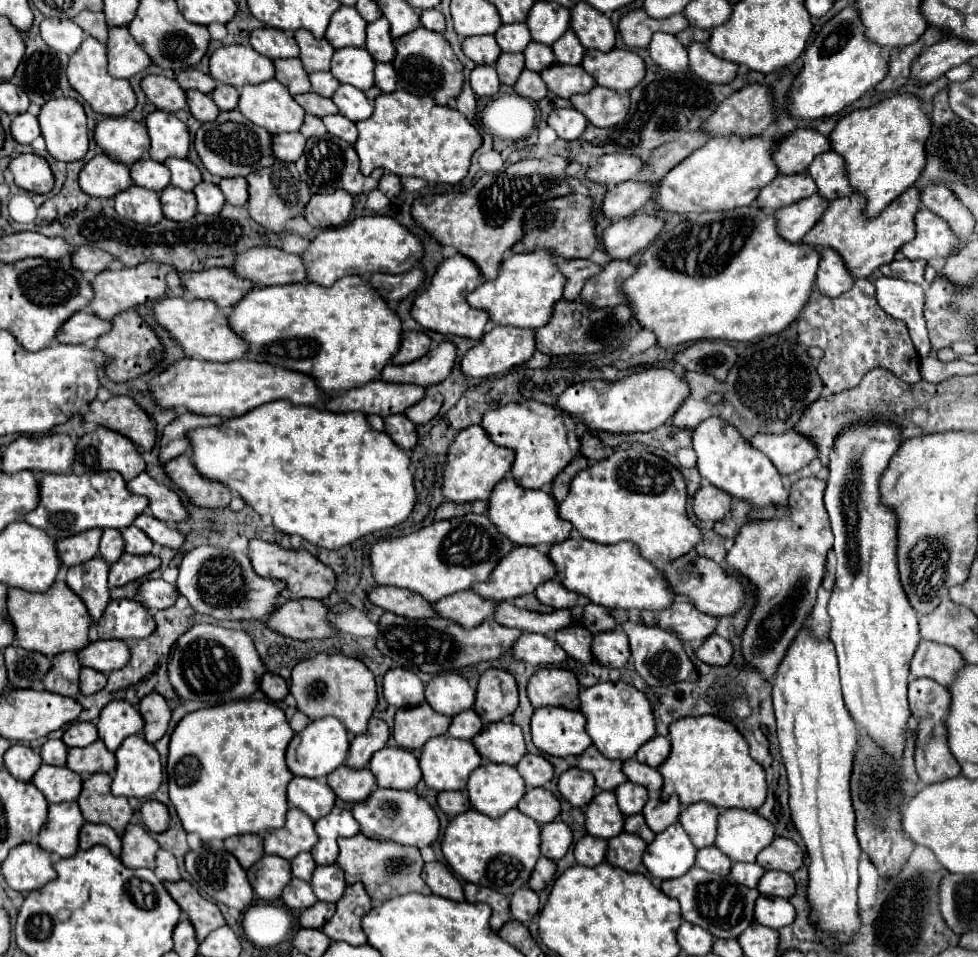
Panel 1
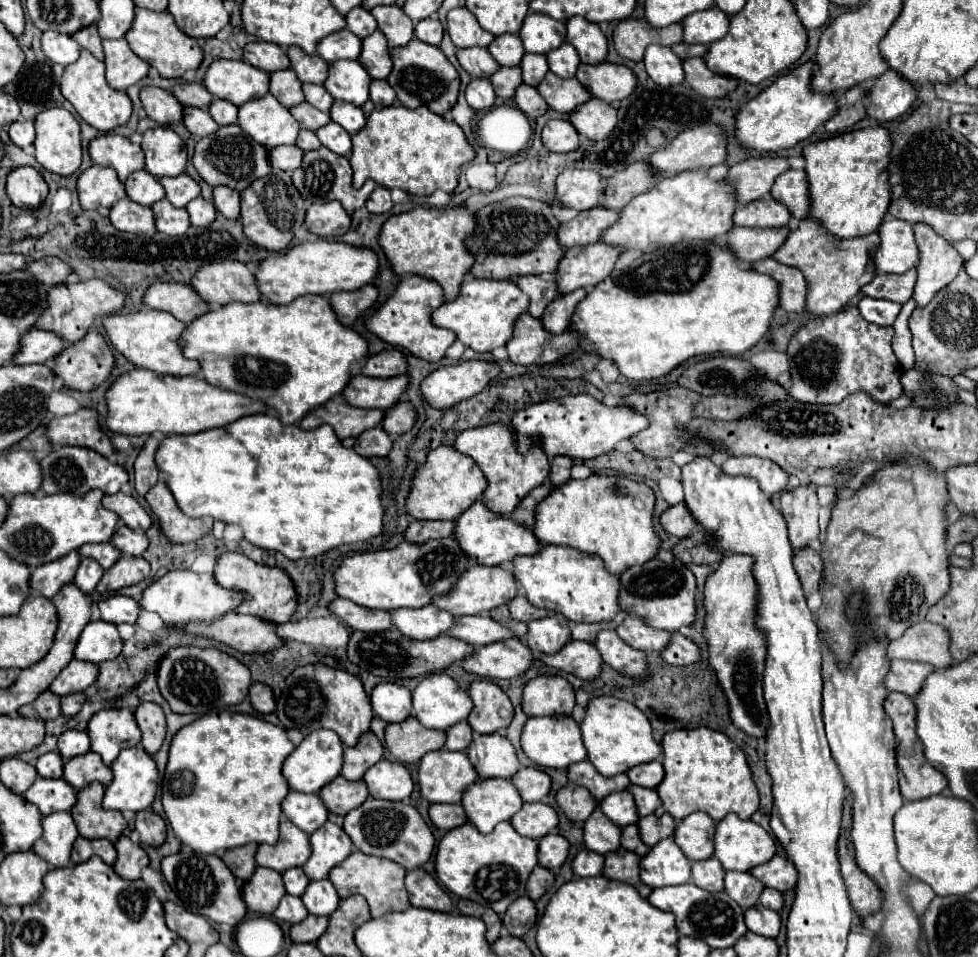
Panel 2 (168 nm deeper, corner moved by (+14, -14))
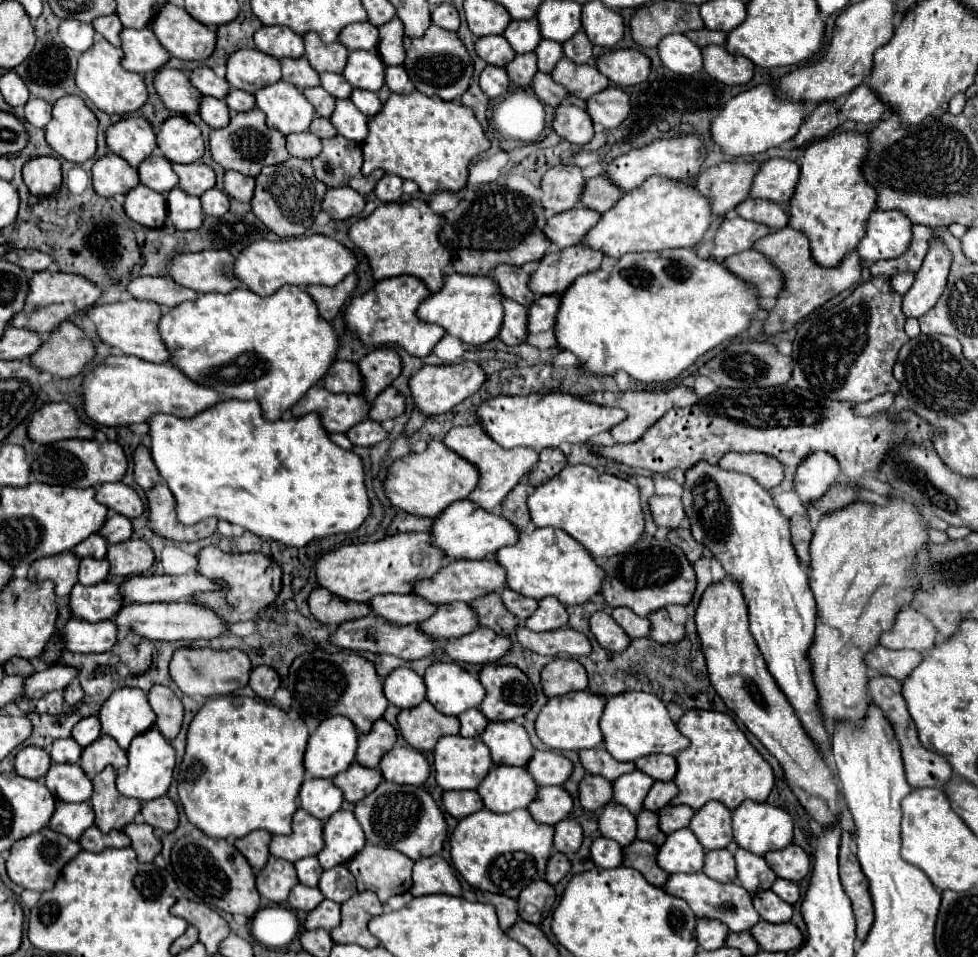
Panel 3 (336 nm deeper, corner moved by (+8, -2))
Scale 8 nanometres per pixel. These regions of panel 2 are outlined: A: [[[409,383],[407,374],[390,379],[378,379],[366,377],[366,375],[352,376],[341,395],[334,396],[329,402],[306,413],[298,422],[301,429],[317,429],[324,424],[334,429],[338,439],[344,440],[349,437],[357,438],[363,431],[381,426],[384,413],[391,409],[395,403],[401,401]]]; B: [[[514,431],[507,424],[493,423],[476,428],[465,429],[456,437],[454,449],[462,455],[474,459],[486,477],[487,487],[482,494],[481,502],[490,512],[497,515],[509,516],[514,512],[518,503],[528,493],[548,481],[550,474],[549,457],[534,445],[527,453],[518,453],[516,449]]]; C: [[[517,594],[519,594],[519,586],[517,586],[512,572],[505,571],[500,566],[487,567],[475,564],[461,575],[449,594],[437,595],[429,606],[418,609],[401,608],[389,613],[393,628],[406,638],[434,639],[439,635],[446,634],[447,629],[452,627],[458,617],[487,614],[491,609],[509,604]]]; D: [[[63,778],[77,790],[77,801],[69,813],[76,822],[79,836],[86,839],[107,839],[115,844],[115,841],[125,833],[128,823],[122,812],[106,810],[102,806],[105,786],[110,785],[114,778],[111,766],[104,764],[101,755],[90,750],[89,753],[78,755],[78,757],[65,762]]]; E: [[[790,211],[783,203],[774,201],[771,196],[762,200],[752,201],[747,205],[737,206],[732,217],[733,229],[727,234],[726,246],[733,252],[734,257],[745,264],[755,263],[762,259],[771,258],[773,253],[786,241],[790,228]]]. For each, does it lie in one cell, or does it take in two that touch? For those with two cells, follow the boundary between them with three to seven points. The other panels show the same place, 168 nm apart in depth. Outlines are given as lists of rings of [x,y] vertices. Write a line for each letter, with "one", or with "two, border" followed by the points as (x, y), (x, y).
A: two, border (341, 395), (346, 402), (353, 406), (375, 407), (380, 408), (384, 412)
B: one
C: two, border (431, 604), (444, 610), (457, 617)
D: two, border (104, 786), (100, 782), (93, 781), (77, 791)
E: two, border (733, 226), (762, 228), (787, 226)

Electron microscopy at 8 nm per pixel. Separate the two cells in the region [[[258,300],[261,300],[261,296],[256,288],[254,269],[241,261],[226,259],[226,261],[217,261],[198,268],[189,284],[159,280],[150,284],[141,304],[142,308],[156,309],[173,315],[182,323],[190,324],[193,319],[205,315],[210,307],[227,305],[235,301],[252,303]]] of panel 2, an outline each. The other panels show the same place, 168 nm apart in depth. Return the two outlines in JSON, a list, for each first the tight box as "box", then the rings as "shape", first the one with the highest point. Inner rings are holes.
[{"box":[189,259,261,307],"shape":[[[226,259],[198,268],[189,286],[210,307],[239,301],[252,303],[261,300],[254,269],[241,261]]]},{"box":[141,280,210,324],"shape":[[[159,280],[147,287],[141,304],[142,308],[156,309],[173,315],[185,324],[205,315],[210,309],[209,304],[203,301],[189,284]]]}]

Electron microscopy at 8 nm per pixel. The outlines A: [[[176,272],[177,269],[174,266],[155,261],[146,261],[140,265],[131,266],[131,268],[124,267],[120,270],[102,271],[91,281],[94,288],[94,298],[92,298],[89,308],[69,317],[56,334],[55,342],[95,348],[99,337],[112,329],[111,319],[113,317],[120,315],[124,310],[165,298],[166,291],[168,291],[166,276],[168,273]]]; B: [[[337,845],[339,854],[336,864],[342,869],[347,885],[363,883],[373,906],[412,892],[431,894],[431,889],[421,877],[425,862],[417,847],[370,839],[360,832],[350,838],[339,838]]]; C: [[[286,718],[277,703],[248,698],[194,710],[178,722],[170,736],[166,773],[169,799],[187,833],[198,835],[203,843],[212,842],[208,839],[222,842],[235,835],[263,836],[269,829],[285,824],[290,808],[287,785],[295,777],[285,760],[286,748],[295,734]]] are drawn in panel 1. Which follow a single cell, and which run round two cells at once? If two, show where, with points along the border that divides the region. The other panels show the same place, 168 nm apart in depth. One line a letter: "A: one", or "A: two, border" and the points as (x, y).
A: two, border (88, 309), (97, 316), (110, 320)
B: one
C: one

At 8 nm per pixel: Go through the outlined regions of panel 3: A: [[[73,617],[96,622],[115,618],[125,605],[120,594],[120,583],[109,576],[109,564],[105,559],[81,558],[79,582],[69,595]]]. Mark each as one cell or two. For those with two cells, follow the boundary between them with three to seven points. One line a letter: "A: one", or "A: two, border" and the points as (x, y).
A: two, border (109, 579), (86, 585), (78, 582)

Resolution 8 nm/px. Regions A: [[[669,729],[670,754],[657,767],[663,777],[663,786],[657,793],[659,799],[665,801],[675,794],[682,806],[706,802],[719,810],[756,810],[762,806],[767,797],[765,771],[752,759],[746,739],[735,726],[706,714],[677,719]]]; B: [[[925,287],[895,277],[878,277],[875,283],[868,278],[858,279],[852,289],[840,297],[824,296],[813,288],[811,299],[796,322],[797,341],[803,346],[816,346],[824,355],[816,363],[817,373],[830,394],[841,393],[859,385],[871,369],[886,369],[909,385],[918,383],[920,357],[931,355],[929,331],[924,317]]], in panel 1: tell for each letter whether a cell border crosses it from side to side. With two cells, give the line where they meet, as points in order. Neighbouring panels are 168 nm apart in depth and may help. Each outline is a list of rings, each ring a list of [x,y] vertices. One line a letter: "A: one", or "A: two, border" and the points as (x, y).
A: one
B: two, border (875, 283), (877, 303), (890, 316), (898, 318), (906, 325), (913, 346), (921, 356)

